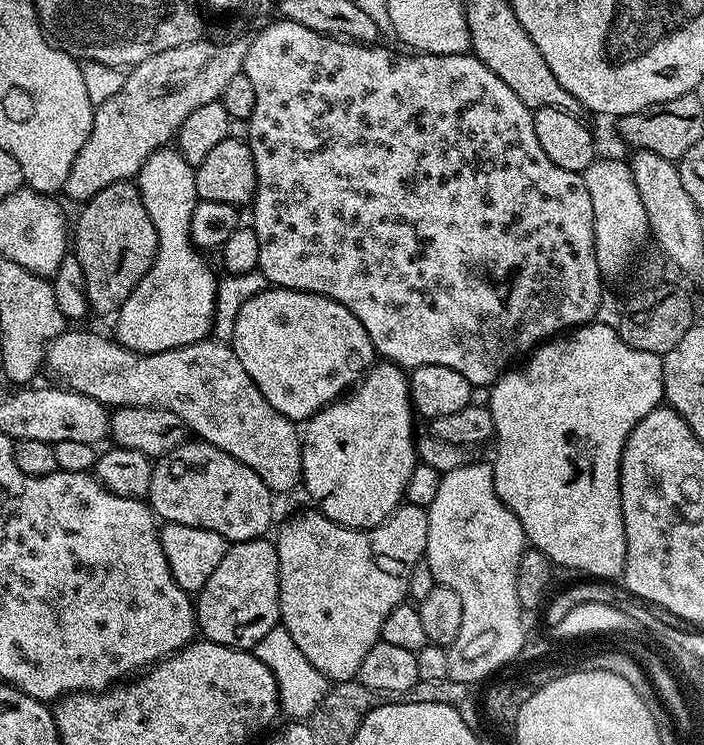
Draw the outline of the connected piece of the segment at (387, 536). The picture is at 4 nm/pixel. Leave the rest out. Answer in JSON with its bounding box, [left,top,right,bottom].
[274,502,428,682]

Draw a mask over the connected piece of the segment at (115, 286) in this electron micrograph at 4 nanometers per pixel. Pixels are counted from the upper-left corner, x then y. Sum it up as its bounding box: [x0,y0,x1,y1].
[74,180,158,314]

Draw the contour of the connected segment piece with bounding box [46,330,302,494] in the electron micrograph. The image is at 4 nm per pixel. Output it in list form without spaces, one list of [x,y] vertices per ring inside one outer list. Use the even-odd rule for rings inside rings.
[[[65,330],[61,336],[54,338],[54,342],[48,347],[47,371],[57,372],[64,379],[61,381],[72,391],[86,394],[112,410],[138,406],[165,408],[170,410],[170,414],[178,414],[184,425],[191,431],[192,428],[196,431],[193,433],[199,439],[218,446],[218,450],[250,466],[250,470],[254,470],[254,474],[258,474],[258,478],[262,478],[262,482],[266,482],[266,486],[274,494],[292,492],[301,487],[301,433],[293,421],[278,414],[278,410],[274,410],[274,406],[266,402],[262,390],[254,386],[250,374],[246,374],[246,369],[242,367],[242,362],[238,362],[231,346],[216,338],[209,338],[190,346],[143,356],[141,352],[129,352],[121,344],[113,343],[109,337],[108,340],[96,332]]]

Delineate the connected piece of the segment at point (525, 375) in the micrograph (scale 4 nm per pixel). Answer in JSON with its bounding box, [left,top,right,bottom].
[486,322,664,582]

